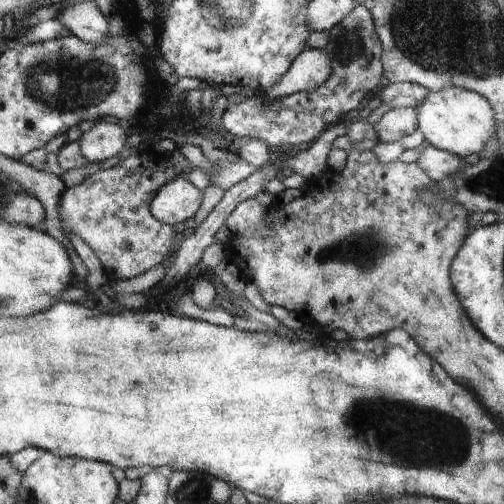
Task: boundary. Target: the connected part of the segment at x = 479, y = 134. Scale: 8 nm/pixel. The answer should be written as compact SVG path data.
M444 88L426 94L424 102L415 108L418 114L417 129L434 148L456 156L475 159L484 153L484 146L495 132L495 111L483 95L465 88Z

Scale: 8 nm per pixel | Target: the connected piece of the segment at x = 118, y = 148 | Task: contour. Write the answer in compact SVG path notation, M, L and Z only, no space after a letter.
M102 119L95 123L90 132L80 139L82 152L90 163L102 163L116 158L126 148L128 134L120 125L120 120Z

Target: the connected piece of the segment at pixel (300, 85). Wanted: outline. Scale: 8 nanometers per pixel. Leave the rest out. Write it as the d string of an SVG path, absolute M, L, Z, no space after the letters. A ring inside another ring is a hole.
M308 48L300 54L282 80L261 95L265 95L268 101L274 101L299 92L314 92L330 78L330 72L332 60L328 54L324 54L323 49Z

